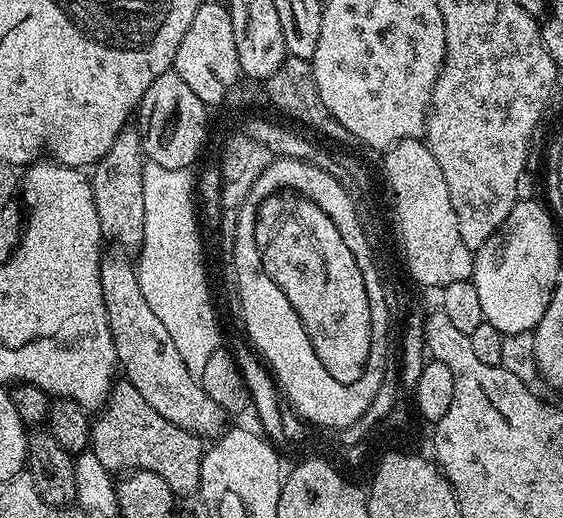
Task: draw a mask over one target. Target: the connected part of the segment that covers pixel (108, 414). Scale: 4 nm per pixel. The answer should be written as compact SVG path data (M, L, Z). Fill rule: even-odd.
M128 382L114 387L104 410L96 413L91 424L89 442L95 458L110 474L128 474L134 470L147 470L159 474L167 486L171 486L174 497L189 496L201 487L201 471L206 445L202 437L194 432L167 422L159 410L147 403L143 394Z

